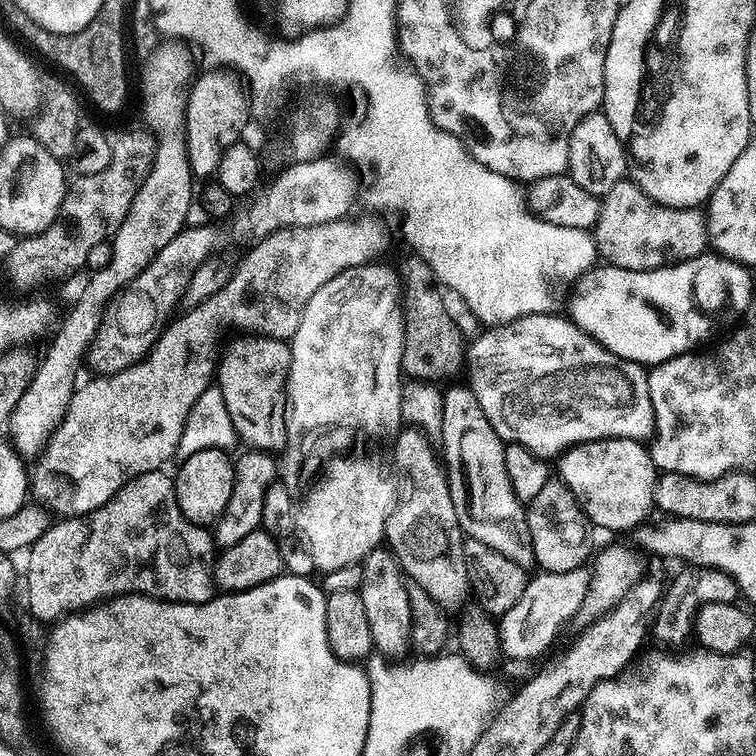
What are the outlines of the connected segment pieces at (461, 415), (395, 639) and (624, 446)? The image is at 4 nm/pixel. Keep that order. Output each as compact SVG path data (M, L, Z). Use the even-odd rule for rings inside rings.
M463 383L443 389L438 426L440 426L438 448L442 453L444 471L448 474L450 502L454 502L454 514L458 514L461 532L469 540L486 542L486 546L498 550L500 554L506 554L506 558L518 562L525 570L531 569L534 561L532 544L528 541L528 518L525 505L517 500L507 478L504 453L506 442L490 426L486 414L482 414L482 406L478 406L478 398L474 398L472 391Z
M381 546L370 550L359 563L362 570L362 582L359 594L362 606L366 606L366 622L370 622L373 649L379 655L400 658L410 648L409 632L412 625L410 602L408 601L408 584L400 570L400 563L387 547Z
M606 438L576 444L560 453L558 478L574 496L589 525L608 532L622 532L645 523L653 511L653 488L658 469L652 453L639 440Z

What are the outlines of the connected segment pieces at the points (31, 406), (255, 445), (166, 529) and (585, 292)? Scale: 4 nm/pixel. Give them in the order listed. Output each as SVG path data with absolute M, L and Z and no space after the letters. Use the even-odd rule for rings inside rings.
M180 60L174 61L172 66L173 68L170 69L160 68L156 70L147 75L142 82L144 84L144 118L149 124L147 127L153 133L158 134L156 158L150 168L150 174L146 176L146 182L142 184L134 198L130 214L126 214L122 226L118 226L115 236L110 241L112 246L110 262L106 262L106 266L102 266L102 270L92 272L89 275L90 278L85 282L84 289L77 294L72 309L65 314L60 329L58 329L59 324L55 329L57 332L56 337L52 340L52 345L45 350L44 357L42 355L39 357L34 378L30 382L30 386L26 386L22 398L18 398L18 406L14 406L12 416L6 425L7 431L12 431L11 443L16 451L25 457L35 458L39 456L48 445L52 431L63 422L64 416L68 412L70 398L78 387L76 367L79 366L80 360L82 364L88 349L92 347L92 339L96 337L96 331L99 330L100 323L104 321L104 312L107 311L108 305L120 295L120 291L128 287L130 282L134 282L134 278L138 278L138 274L142 274L142 270L146 270L146 266L150 266L150 262L154 262L158 250L162 250L162 246L166 246L166 242L170 242L170 238L174 238L189 223L188 211L191 210L192 204L194 208L194 192L192 196L194 177L187 160L185 101L183 98L186 94L186 85L193 79L194 74L183 68L184 64Z
M238 336L237 340L229 342L228 349L221 356L219 353L214 384L222 390L222 398L226 398L226 411L230 413L230 422L234 422L237 437L245 440L249 449L275 453L286 443L284 385L290 366L290 347L272 336Z
M157 470L136 476L132 480L127 480L118 490L118 494L114 494L114 498L110 498L110 502L98 506L98 510L87 512L85 516L69 516L49 523L47 530L42 534L42 538L35 540L32 547L27 549L28 569L25 572L23 569L22 572L22 588L28 591L27 611L31 615L41 622L49 622L48 620L59 622L67 616L82 613L93 606L99 606L113 600L116 596L149 596L169 604L205 604L207 600L211 600L213 596L217 595L218 589L214 578L214 566L216 565L218 549L213 533L205 525L190 522L186 518L186 514L182 514L182 510L176 501L176 485L173 477L169 473L167 476L166 473L167 471Z
M712 250L677 264L667 263L663 268L652 268L649 272L635 272L605 263L592 268L583 279L577 281L572 292L574 300L570 318L586 335L593 336L618 358L655 366L707 345L707 340L719 328L731 329L732 320L739 321L743 317L754 298L752 276L748 272L751 272L749 265L728 260Z

